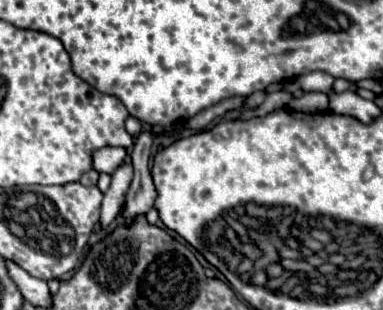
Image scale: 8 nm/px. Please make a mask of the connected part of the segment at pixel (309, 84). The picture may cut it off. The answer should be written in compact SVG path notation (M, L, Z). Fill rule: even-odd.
M312 71L306 75L300 75L284 85L284 89L290 93L294 90L301 89L302 91L322 91L322 93L330 93L332 85L334 85L334 77L322 71Z

